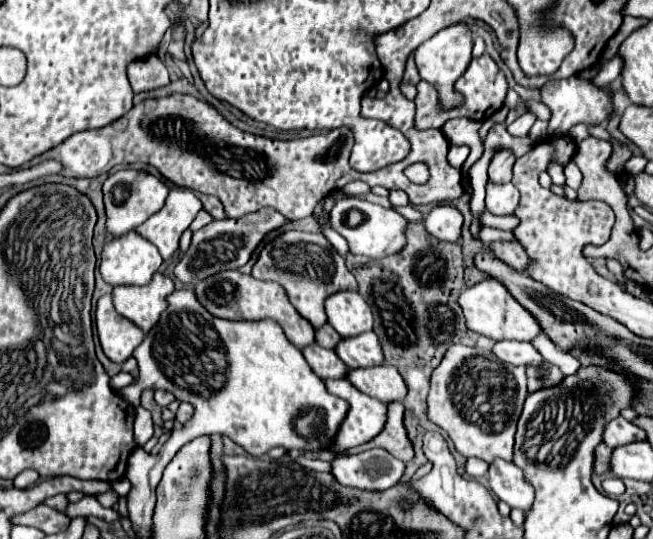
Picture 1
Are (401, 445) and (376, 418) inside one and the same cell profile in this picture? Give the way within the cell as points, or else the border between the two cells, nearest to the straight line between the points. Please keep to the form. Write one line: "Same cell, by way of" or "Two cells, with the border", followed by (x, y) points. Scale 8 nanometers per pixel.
Two cells, with the border (354, 447), (365, 445), (366, 443), (368, 443), (368, 441), (375, 439), (382, 432), (382, 429), (384, 429), (388, 422), (388, 404)

